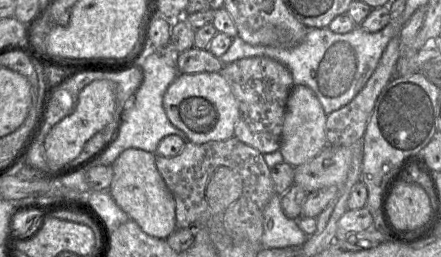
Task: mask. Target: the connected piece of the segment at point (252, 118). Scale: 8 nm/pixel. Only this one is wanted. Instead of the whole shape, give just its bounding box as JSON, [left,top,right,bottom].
[219,56,295,154]

